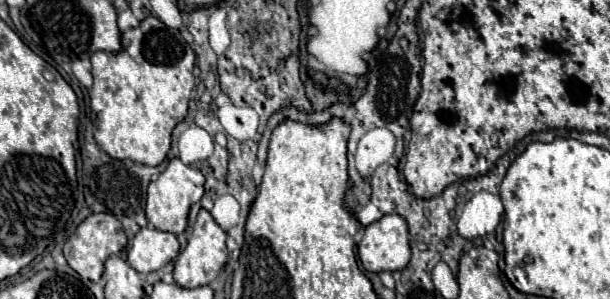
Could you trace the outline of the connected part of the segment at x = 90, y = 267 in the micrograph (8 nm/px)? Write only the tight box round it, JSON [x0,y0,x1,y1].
[63,214,127,282]

